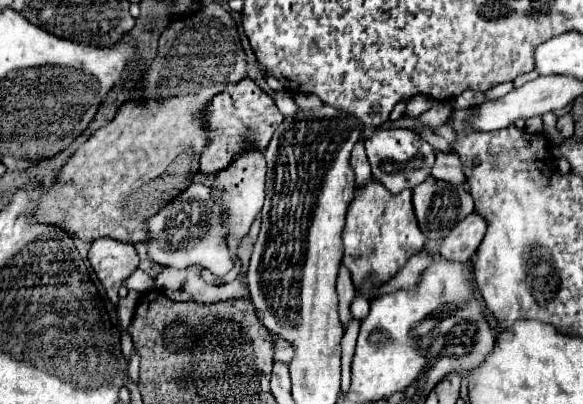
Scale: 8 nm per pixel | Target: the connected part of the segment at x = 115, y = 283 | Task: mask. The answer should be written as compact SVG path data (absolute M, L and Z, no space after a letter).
M97 239L91 245L89 261L101 279L107 297L117 305L121 283L137 269L139 257L131 243L115 241L115 239Z

